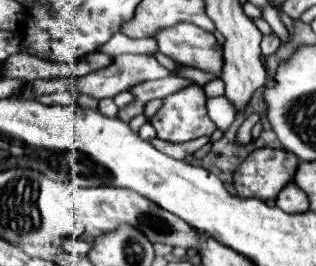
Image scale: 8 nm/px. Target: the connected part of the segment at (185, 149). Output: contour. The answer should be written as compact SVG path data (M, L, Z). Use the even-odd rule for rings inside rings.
M200 137L200 139L194 139L194 141L188 141L188 143L168 143L168 141L162 141L162 139L152 139L150 143L162 151L164 155L168 157L174 157L174 159L184 159L184 157L190 157L194 151L198 151L200 147L204 147L210 139L208 137Z

